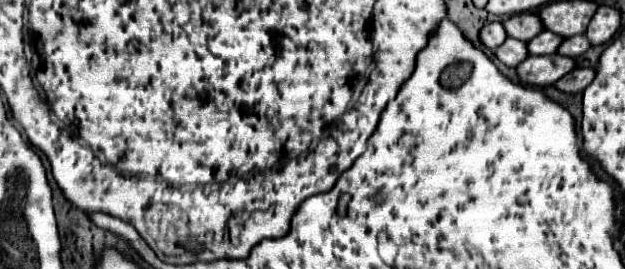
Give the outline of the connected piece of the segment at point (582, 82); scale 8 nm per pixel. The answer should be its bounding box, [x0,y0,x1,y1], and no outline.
[555,67,595,93]

